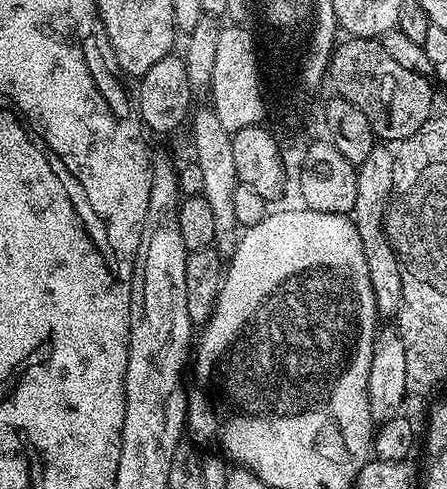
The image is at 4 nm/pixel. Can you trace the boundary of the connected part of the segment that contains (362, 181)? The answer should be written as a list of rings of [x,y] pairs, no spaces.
[[[383,144],[376,145],[375,150],[363,165],[358,167],[357,200],[353,211],[353,221],[361,236],[365,248],[365,258],[369,264],[369,274],[375,292],[375,307],[381,312],[398,311],[403,304],[403,285],[401,284],[401,268],[399,257],[395,254],[393,244],[385,232],[385,216],[387,205],[391,203],[391,194],[395,190],[395,172],[397,158]]]

